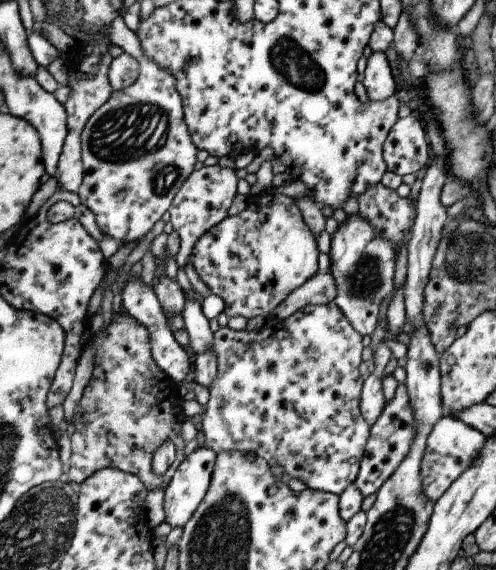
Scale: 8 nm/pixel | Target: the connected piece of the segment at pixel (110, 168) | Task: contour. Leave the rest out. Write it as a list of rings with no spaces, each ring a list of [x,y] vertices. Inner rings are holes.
[[[122,16],[114,18],[106,30],[108,40],[120,46],[123,52],[133,56],[139,64],[139,75],[136,82],[124,90],[113,91],[106,104],[96,109],[84,125],[81,134],[82,162],[84,178],[78,190],[81,204],[87,206],[94,214],[98,228],[119,243],[136,242],[162,218],[170,208],[174,196],[182,183],[194,172],[198,149],[192,142],[182,108],[182,97],[176,90],[174,76],[158,68],[142,50],[138,36],[123,21]]]

